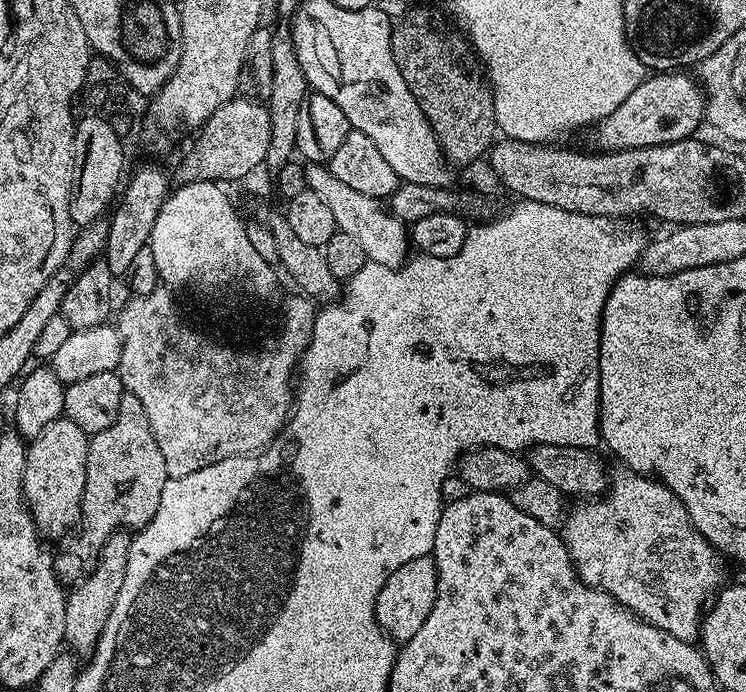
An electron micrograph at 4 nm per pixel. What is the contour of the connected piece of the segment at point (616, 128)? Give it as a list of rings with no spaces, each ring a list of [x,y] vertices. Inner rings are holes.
[[[660,70],[649,75],[612,113],[604,116],[595,129],[596,140],[605,152],[627,148],[662,146],[687,140],[706,120],[706,97],[703,88],[684,70]]]

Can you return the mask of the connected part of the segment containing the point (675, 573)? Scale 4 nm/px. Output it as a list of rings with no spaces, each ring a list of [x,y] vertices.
[[[621,467],[619,471],[611,477],[603,496],[585,499],[565,515],[562,535],[576,573],[584,584],[599,585],[648,624],[674,634],[679,640],[695,641],[700,635],[702,609],[725,587],[725,557],[696,529],[690,514],[686,514],[686,506],[661,480],[630,468]]]

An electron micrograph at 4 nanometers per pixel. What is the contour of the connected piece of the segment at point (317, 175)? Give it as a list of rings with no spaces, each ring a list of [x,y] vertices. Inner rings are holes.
[[[309,163],[305,167],[304,173],[308,191],[318,194],[318,198],[322,198],[322,202],[326,202],[327,208],[334,214],[337,229],[352,235],[362,245],[365,257],[371,263],[398,268],[409,259],[409,229],[404,221],[397,218],[377,197],[370,194],[358,194],[358,190],[345,186],[341,180],[334,178],[334,174],[329,170],[327,164]]]

